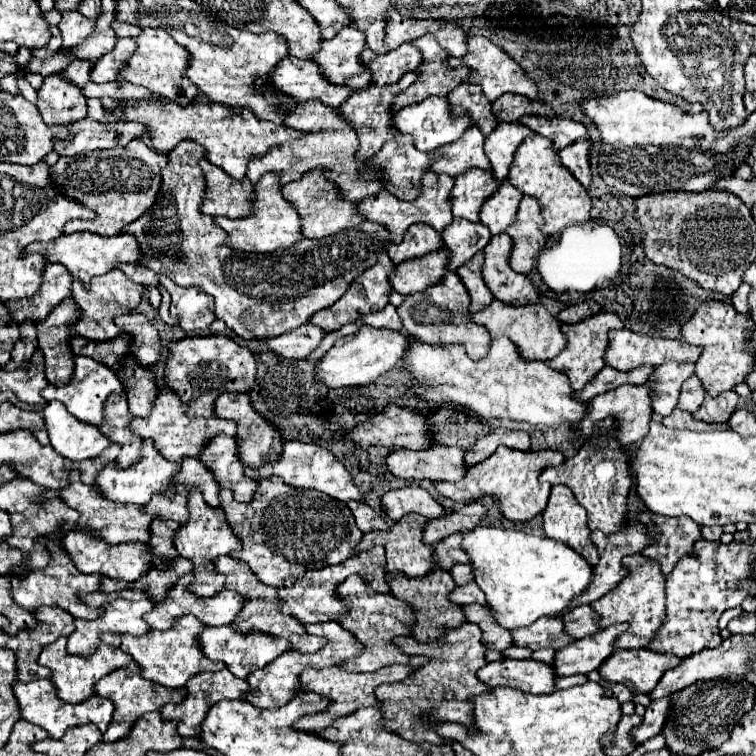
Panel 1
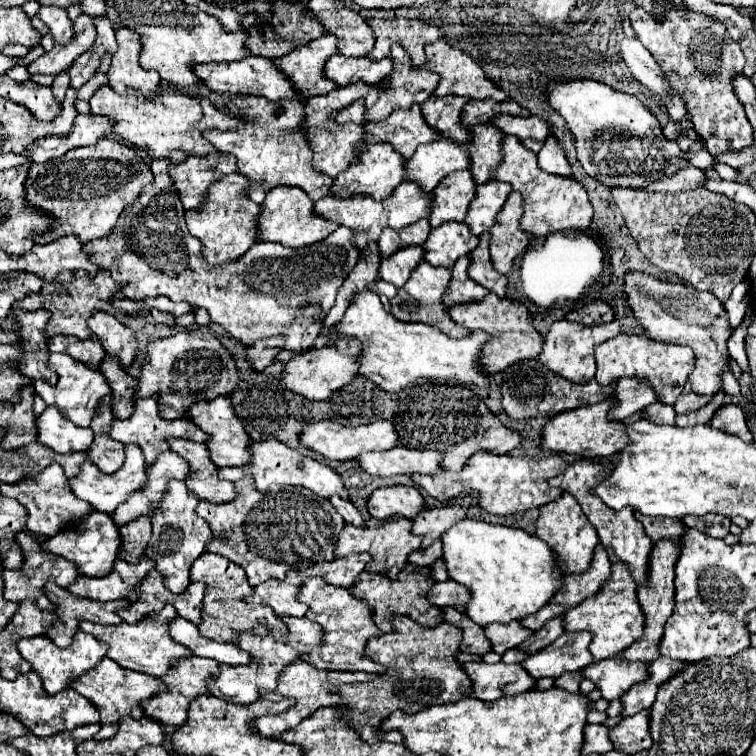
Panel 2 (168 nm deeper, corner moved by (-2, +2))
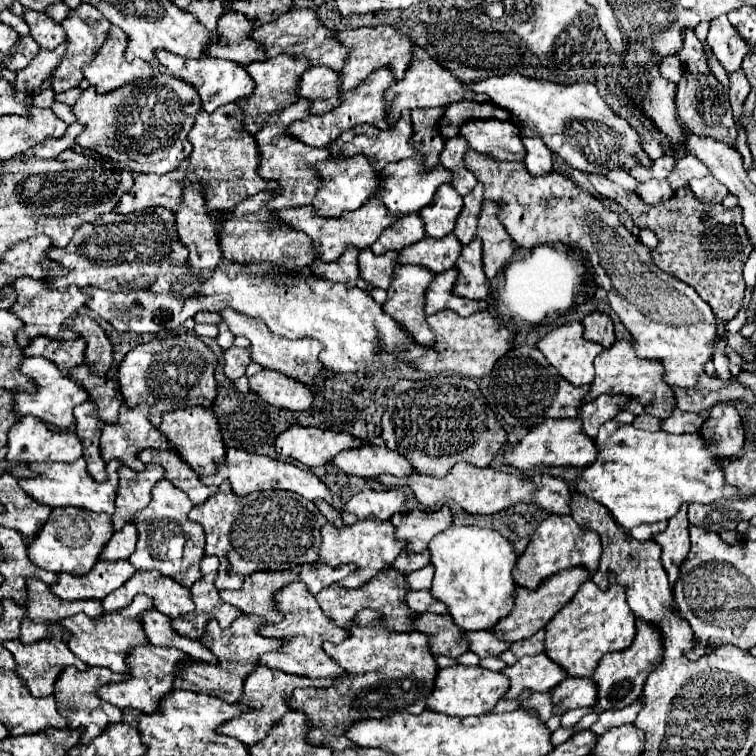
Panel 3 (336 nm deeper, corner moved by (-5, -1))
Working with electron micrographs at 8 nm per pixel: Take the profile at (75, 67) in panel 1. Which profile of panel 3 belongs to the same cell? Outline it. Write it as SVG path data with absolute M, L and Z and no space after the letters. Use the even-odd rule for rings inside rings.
M50 88L38 92L36 98L32 98L32 106L36 106L36 108L48 108L52 102L54 102L54 92Z

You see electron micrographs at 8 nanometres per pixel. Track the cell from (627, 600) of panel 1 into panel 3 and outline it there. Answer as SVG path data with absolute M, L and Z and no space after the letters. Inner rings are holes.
M592 580L584 582L576 592L576 598L552 618L546 626L544 652L552 662L556 662L572 678L592 678L600 658L608 652L626 650L636 634L636 618L626 602L624 590L610 582L612 586L602 592Z

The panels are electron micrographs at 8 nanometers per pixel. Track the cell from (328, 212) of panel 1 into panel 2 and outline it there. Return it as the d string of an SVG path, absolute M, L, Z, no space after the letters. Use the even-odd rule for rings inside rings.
M277 187L271 189L263 201L263 213L259 217L259 239L275 241L287 247L305 247L325 239L337 227L337 223L329 223L329 219L313 215L313 201L309 195L305 195L305 191L301 191L301 187Z

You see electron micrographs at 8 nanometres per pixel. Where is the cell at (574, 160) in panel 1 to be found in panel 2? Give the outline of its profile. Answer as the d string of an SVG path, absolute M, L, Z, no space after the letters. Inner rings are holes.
M549 137L545 141L545 147L539 151L539 167L547 173L555 173L555 175L563 175L563 177L571 177L571 165L563 153L563 147L559 143L559 139Z

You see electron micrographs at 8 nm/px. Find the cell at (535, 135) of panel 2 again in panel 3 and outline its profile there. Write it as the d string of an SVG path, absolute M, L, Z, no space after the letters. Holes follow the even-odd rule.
M468 120L464 126L460 126L460 136L468 142L470 150L476 150L480 154L486 154L494 160L500 162L512 162L512 160L522 160L526 150L522 146L522 136L520 136L520 126L512 122L500 122L500 120Z

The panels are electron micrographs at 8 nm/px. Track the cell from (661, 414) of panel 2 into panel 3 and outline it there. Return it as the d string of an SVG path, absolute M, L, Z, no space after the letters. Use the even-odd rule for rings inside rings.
M642 414L642 416L636 416L636 418L634 418L634 426L636 426L636 428L640 428L640 430L658 430L660 420L658 420L658 418L654 418L654 416Z

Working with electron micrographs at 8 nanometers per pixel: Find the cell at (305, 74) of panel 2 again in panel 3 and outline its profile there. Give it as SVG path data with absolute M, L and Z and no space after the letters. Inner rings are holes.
M278 54L276 58L270 60L262 60L262 62L252 62L246 72L250 74L250 78L254 80L254 94L250 94L248 98L240 98L236 100L236 104L240 104L240 108L244 110L244 130L248 130L248 134L256 132L256 116L258 114L270 114L270 112L280 112L284 106L290 106L298 100L296 88L300 82L300 76L304 74L304 70L308 70L308 60L306 58L288 58L286 54Z

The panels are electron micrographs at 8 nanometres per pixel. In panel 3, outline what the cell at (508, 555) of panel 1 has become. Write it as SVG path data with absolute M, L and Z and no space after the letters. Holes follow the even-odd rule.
M450 526L448 530L440 532L428 544L430 550L430 564L434 566L434 580L430 594L448 606L448 614L456 622L458 628L472 632L472 630L492 630L494 624L508 616L514 604L514 578L512 568L516 566L518 556L514 554L514 546L504 540L498 532L478 526Z

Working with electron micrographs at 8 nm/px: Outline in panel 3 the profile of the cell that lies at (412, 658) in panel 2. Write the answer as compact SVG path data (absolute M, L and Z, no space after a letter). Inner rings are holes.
M360 610L360 614L356 614L356 622L352 622L352 626L348 628L348 638L340 644L324 644L324 652L334 658L338 662L340 668L344 668L344 676L338 676L334 680L332 686L328 688L296 688L290 696L290 700L286 698L288 706L294 712L304 714L308 732L306 732L306 740L312 746L328 746L334 748L340 746L338 740L342 740L342 744L348 744L346 740L346 730L354 724L354 720L364 720L364 718L382 718L394 712L424 712L426 710L426 696L432 692L434 688L434 678L436 678L436 662L432 652L428 650L428 636L426 634L416 634L416 632L388 632L382 628L380 620L378 620L378 612L374 610Z

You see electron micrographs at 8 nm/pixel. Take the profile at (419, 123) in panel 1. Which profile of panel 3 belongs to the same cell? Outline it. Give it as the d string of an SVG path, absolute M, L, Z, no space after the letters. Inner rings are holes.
M402 110L400 118L396 120L392 130L376 130L372 126L356 126L344 134L340 134L340 138L336 142L328 144L330 148L330 160L340 160L340 158L352 158L356 154L364 154L370 162L372 168L376 172L380 172L388 162L398 162L398 160L406 160L406 158L414 158L414 146L412 146L412 126L410 126L410 110Z

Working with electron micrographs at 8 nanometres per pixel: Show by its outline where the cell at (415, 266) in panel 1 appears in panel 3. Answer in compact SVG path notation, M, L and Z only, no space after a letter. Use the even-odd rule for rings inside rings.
M370 248L360 250L358 254L358 266L360 266L360 278L376 288L388 288L392 278L392 268L396 266L398 252L384 252L376 256Z

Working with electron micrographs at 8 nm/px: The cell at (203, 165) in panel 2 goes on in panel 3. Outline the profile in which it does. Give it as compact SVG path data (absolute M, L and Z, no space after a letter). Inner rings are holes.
M184 160L176 170L168 174L136 174L134 186L120 198L120 206L116 206L116 214L142 212L146 208L168 208L172 212L180 206L182 196L182 178L186 174L188 160Z

